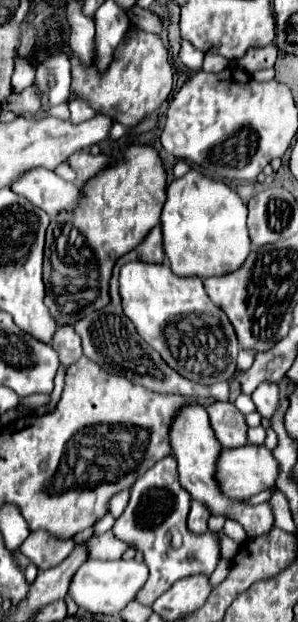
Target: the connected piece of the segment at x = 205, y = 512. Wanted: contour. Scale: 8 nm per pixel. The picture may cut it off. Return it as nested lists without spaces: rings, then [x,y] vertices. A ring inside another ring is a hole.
[[[193,501],[193,503],[191,503],[189,517],[187,517],[189,529],[191,529],[193,533],[197,533],[197,535],[205,533],[205,531],[207,531],[207,519],[209,519],[209,515],[211,515],[211,513],[209,513],[209,509],[207,509],[203,503]]]

